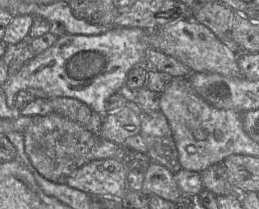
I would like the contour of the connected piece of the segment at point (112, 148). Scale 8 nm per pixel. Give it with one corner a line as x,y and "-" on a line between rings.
58,113
45,116
33,116
33,120
22,133
25,152
31,165
45,179
66,184
67,179
85,164
103,159
124,161
126,147
100,138
84,126

